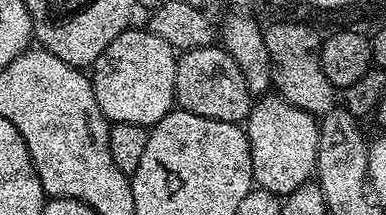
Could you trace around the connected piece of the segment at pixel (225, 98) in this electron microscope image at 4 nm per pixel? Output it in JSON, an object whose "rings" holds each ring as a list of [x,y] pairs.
{"rings":[[[221,45],[197,47],[178,55],[176,65],[176,89],[174,97],[177,106],[188,113],[208,117],[212,121],[245,124],[250,116],[252,96],[233,57]]]}

